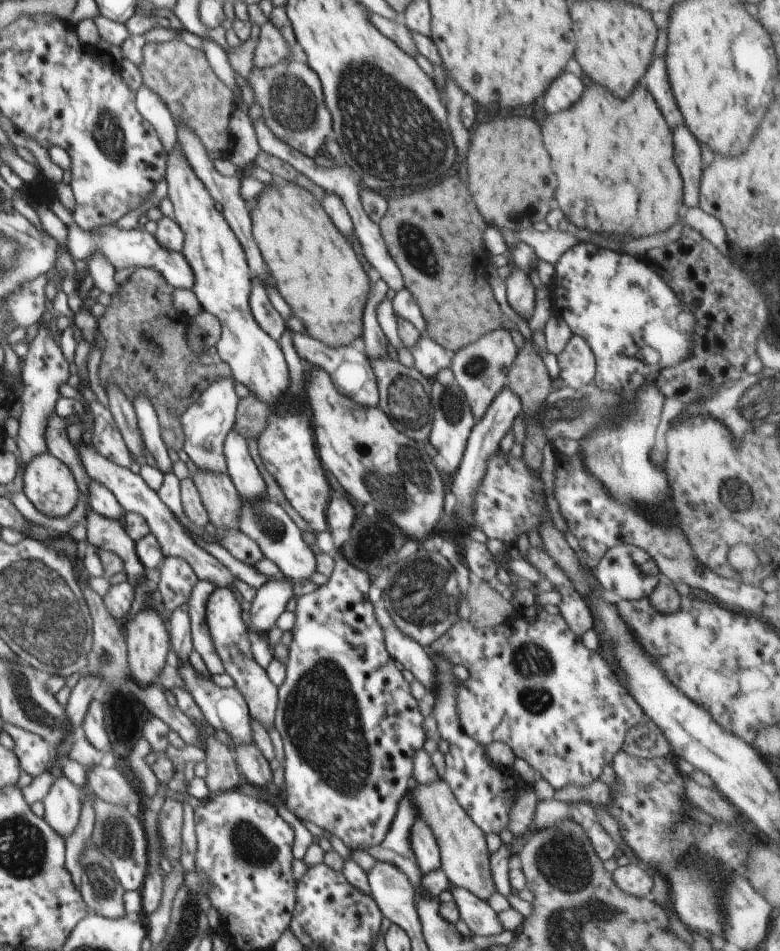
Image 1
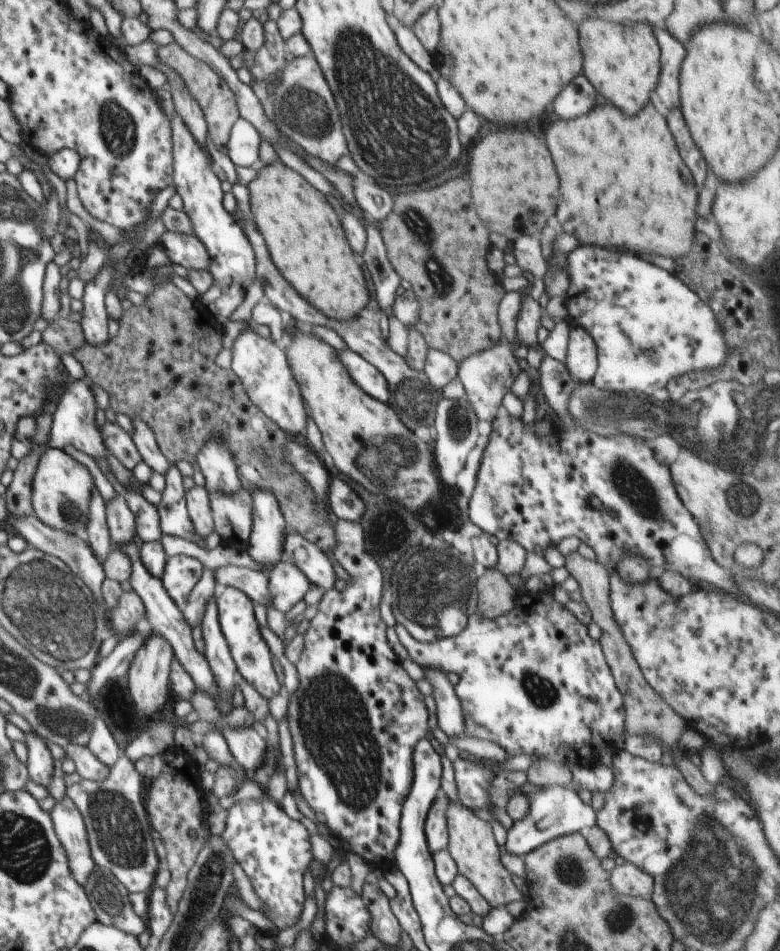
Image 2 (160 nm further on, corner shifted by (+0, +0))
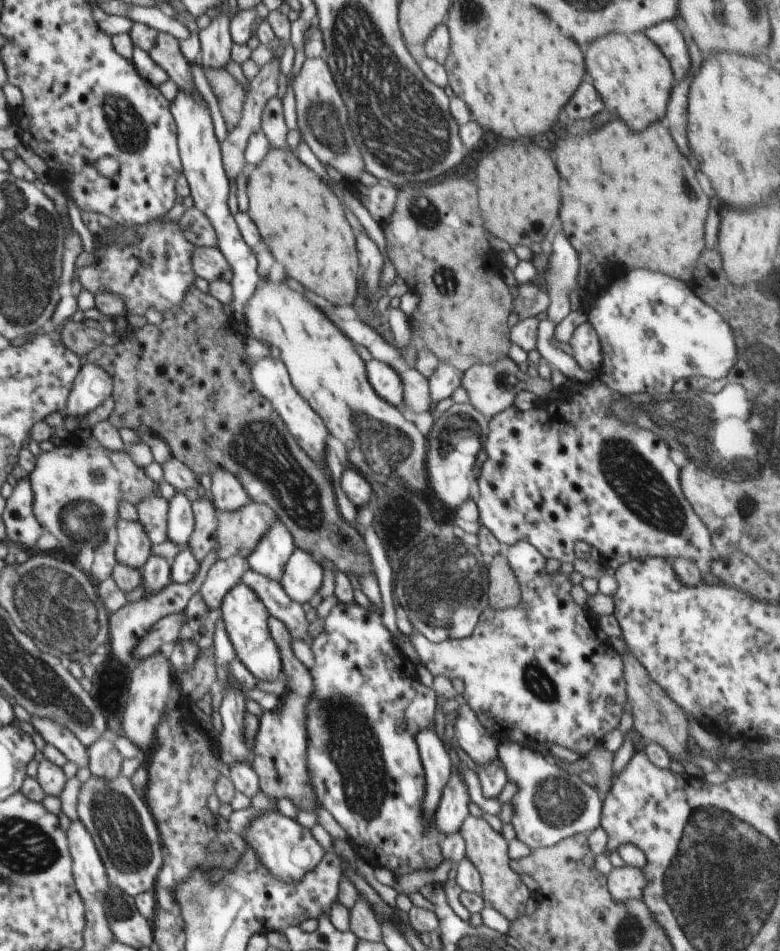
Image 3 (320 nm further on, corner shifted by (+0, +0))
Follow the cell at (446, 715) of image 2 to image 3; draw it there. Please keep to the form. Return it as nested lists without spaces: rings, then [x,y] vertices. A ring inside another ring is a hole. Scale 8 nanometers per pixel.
[[[467,705],[460,707],[455,726],[455,741],[476,765],[485,767],[497,759],[498,742]]]

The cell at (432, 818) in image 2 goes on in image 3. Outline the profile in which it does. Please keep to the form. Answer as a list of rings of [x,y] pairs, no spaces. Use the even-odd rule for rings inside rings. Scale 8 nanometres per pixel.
[[[453,768],[434,814],[435,824],[441,834],[446,836],[461,830],[464,819],[470,815],[468,812],[470,802],[468,787],[458,769]]]

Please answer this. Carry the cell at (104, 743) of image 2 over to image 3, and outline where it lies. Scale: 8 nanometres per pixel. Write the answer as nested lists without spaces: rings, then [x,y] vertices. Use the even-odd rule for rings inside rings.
[[[98,739],[87,747],[91,774],[104,780],[114,780],[121,774],[123,756],[113,742]]]

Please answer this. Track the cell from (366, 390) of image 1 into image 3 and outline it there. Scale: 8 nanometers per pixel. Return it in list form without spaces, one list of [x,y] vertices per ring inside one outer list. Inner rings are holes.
[[[376,359],[365,363],[367,366],[367,377],[376,394],[392,406],[397,407],[403,401],[402,394],[404,394],[405,389],[398,372],[390,365],[387,365],[386,362]]]

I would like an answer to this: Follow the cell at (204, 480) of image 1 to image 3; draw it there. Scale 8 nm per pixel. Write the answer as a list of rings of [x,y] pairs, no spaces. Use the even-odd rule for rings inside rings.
[[[252,500],[233,513],[220,510],[216,510],[215,513],[217,516],[217,539],[219,542],[215,550],[217,560],[227,559],[231,556],[248,558],[253,554],[267,530],[278,520],[277,514],[267,504],[257,503]]]

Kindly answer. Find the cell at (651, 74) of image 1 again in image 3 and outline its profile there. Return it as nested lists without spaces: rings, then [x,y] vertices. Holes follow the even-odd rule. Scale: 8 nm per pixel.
[[[674,20],[660,21],[644,30],[645,35],[664,53],[671,64],[675,80],[681,81],[689,72],[691,58],[686,38]]]

